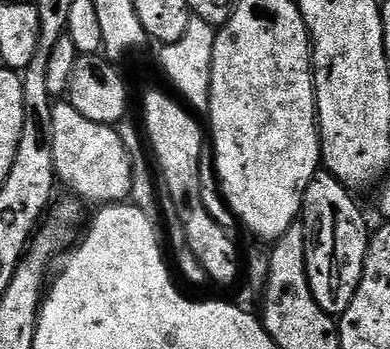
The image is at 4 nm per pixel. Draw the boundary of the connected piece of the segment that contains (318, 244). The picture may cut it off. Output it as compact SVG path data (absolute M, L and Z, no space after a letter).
M321 168L314 180L306 184L302 225L306 236L306 272L310 280L310 292L325 312L339 316L350 308L354 292L362 280L364 261L368 251L370 229L364 223L364 214L352 199L353 191L339 182L333 174Z

